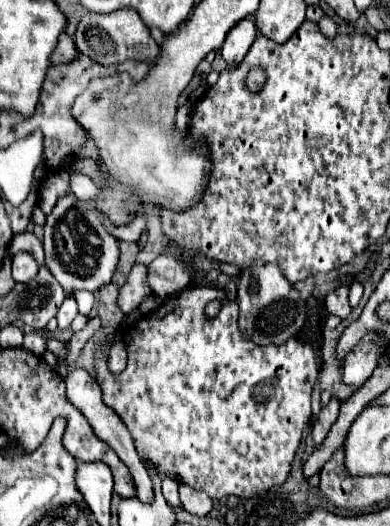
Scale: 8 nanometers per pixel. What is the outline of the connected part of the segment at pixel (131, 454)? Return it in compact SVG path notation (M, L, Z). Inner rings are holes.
M84 369L74 370L67 375L64 381L67 399L71 403L75 403L75 407L87 417L87 421L93 427L95 435L99 435L99 439L103 439L107 445L111 445L111 449L115 449L115 453L121 457L121 461L125 461L127 467L131 467L131 475L133 475L133 481L137 485L137 499L143 501L143 503L153 503L155 489L153 489L151 477L149 477L147 469L141 463L141 457L139 457L139 453L135 449L135 443L133 443L133 437L131 437L129 429L123 425L123 421L117 417L117 413L103 403L103 395L101 395L99 383Z

